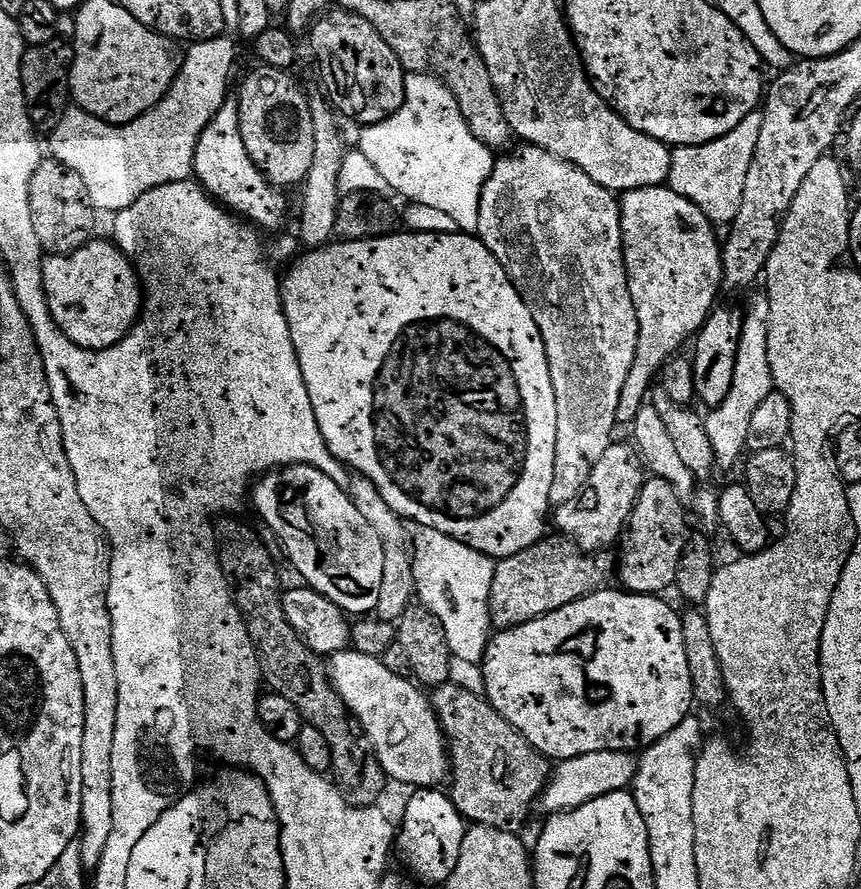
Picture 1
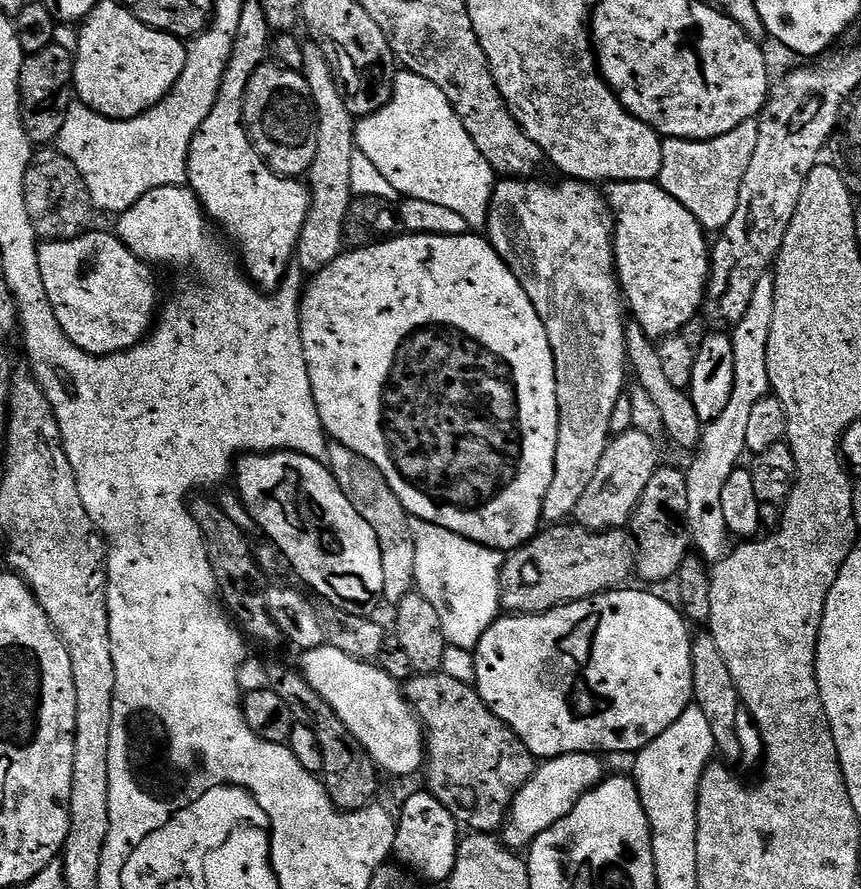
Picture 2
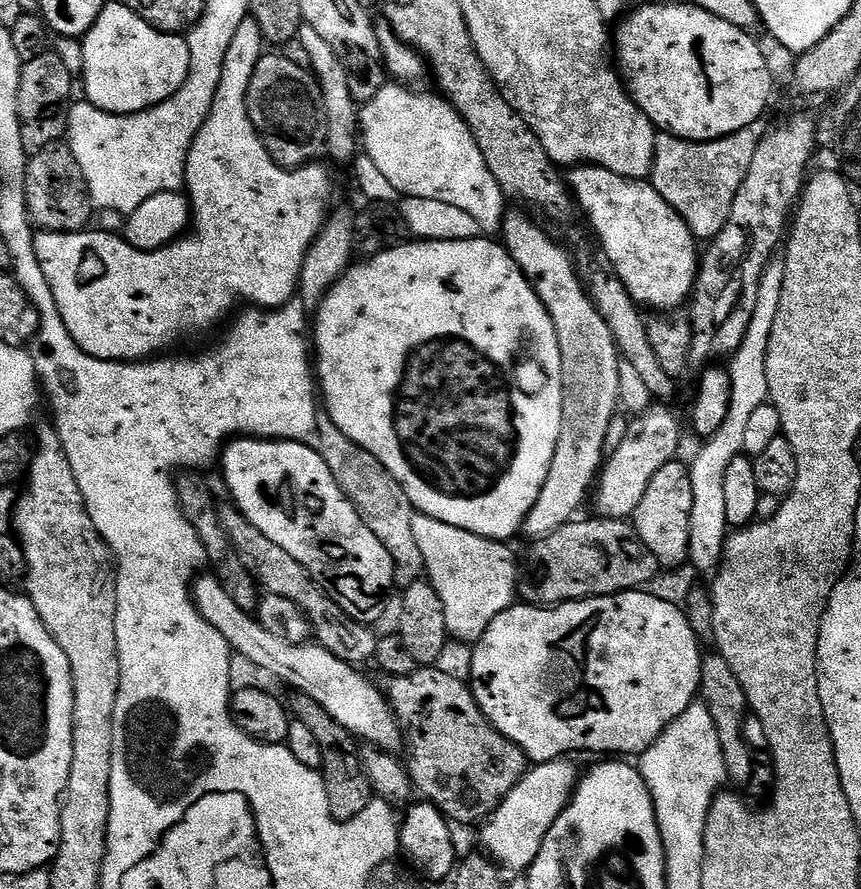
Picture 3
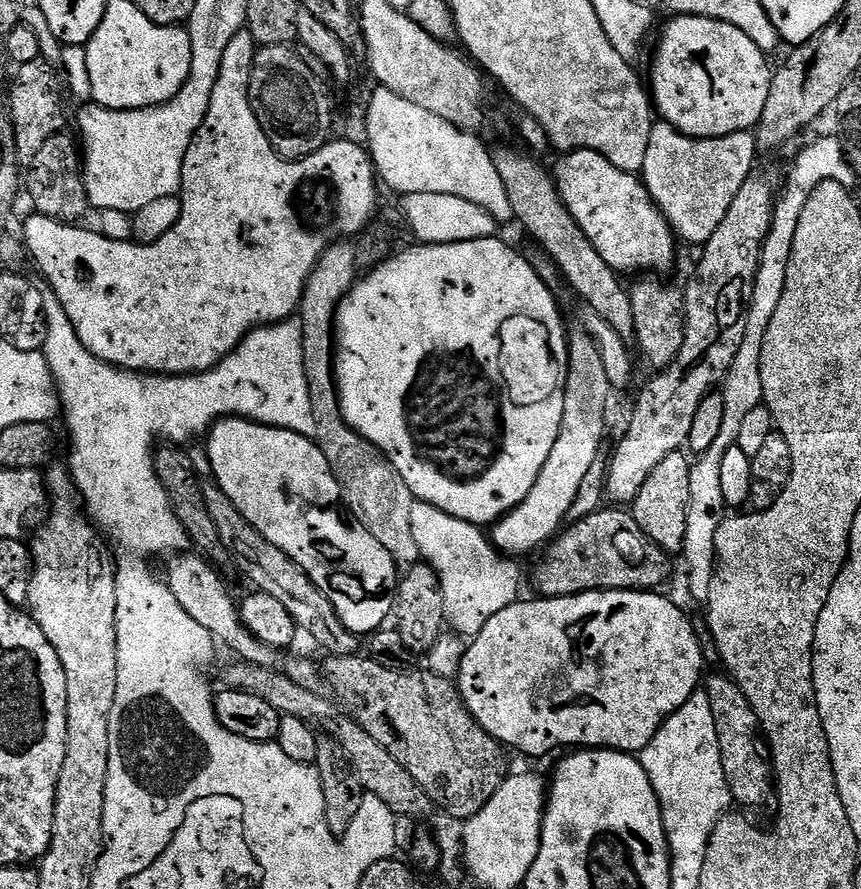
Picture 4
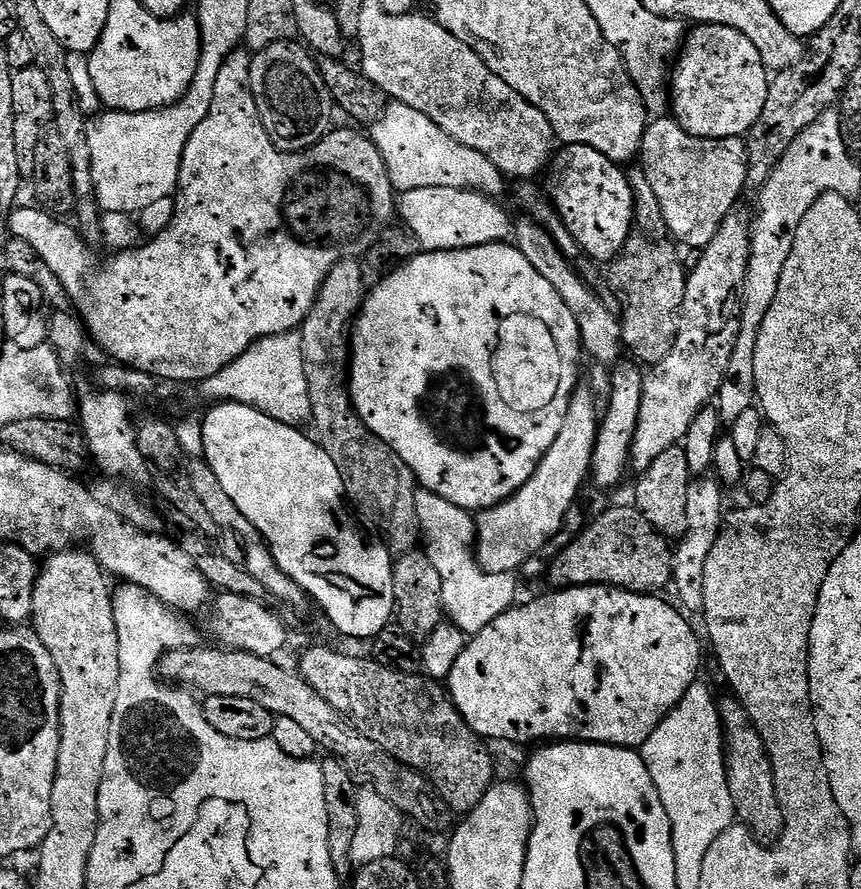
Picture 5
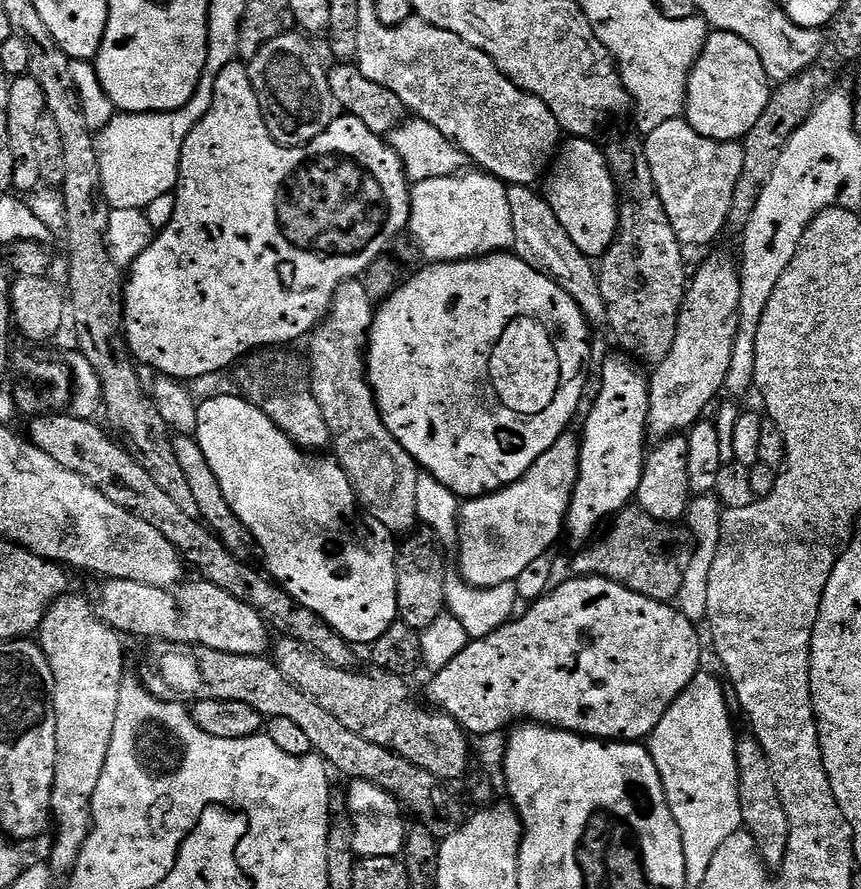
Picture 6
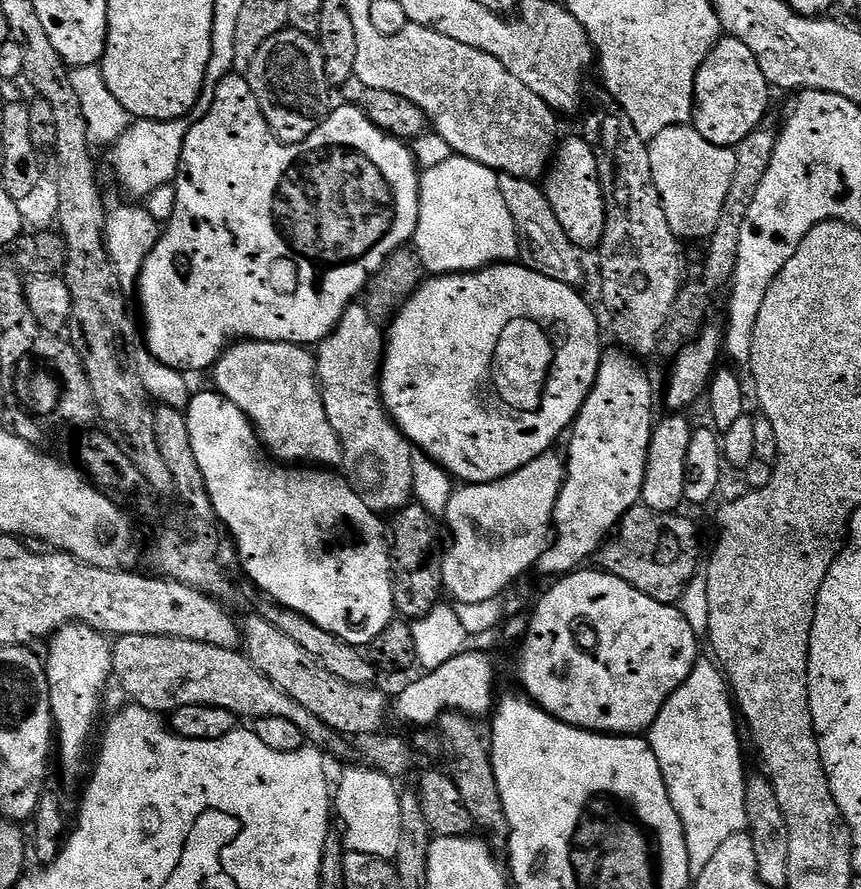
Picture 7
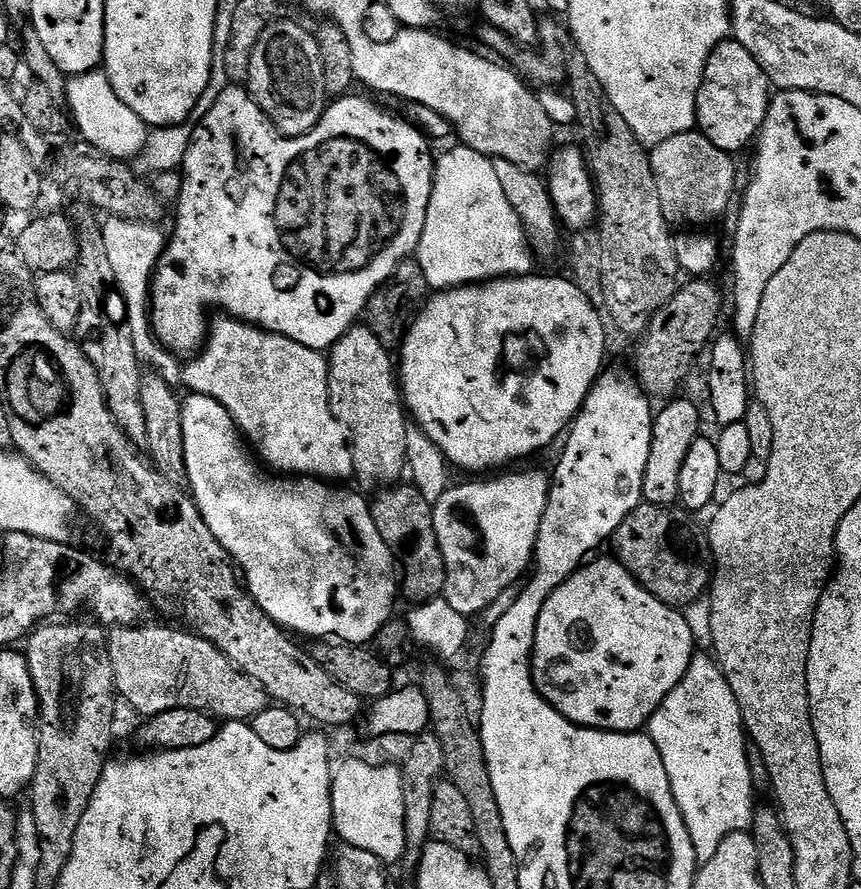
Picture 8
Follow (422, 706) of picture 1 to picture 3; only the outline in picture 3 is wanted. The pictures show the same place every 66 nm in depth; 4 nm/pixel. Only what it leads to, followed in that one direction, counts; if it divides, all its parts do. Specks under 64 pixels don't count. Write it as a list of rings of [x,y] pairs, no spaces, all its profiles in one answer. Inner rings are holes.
[[[197,575],[190,591],[196,608],[226,638],[233,653],[244,660],[249,660],[256,668],[285,680],[302,696],[310,696],[319,702],[326,710],[331,720],[337,720],[353,737],[359,738],[365,745],[378,748],[382,752],[395,753],[396,747],[402,744],[402,729],[396,720],[396,713],[388,703],[387,695],[380,692],[363,676],[363,671],[353,665],[342,662],[330,650],[320,647],[315,642],[307,644],[291,644],[286,638],[278,638],[278,634],[270,634],[260,625],[259,619],[253,613],[242,610],[230,594],[220,585],[215,575]]]

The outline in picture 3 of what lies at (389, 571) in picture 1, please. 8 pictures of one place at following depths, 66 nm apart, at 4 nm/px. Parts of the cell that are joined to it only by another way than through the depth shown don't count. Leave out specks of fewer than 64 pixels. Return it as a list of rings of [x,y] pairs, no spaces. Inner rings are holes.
[[[317,419],[316,444],[346,498],[356,507],[366,526],[376,531],[382,546],[386,546],[386,554],[390,554],[392,565],[396,567],[395,587],[400,590],[409,588],[415,580],[425,575],[422,552],[418,550],[412,529],[414,509],[410,498],[406,498],[394,474],[390,474],[390,470],[386,470],[386,466],[382,466],[382,462],[378,462],[370,450],[362,450],[358,442],[350,442],[350,438],[346,438],[346,434],[342,434],[332,420]]]

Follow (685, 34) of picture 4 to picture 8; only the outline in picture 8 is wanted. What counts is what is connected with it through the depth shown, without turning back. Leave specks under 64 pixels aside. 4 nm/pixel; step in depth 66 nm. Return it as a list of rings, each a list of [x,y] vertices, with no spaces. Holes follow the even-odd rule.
[[[729,38],[712,51],[708,65],[704,67],[702,86],[696,99],[696,123],[699,131],[710,142],[714,142],[718,150],[737,154],[759,137],[768,113],[769,99],[768,75],[764,73],[762,66],[758,66],[750,50],[742,47],[735,38]]]

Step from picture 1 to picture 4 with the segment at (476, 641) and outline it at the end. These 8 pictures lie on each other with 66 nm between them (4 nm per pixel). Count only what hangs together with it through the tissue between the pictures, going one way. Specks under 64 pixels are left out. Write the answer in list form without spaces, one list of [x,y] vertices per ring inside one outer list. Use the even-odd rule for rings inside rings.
[[[413,503],[412,533],[421,559],[438,574],[445,621],[465,638],[477,636],[486,622],[519,599],[522,574],[517,561],[501,556],[479,524],[454,518],[429,504]]]

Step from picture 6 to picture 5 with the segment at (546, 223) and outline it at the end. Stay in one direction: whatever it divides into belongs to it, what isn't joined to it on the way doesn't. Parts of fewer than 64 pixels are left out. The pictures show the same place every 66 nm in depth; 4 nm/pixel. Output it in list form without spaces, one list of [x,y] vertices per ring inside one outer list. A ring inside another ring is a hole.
[[[531,218],[517,219],[514,224],[514,246],[522,254],[526,254],[530,266],[562,294],[562,302],[570,306],[570,314],[574,314],[574,322],[578,322],[580,331],[580,342],[585,353],[588,352],[600,364],[615,366],[621,363],[625,355],[624,339],[622,338],[622,326],[617,313],[608,309],[608,304],[576,273],[576,268],[571,259],[562,254],[562,250],[554,242],[554,238],[544,227]],[[621,355],[621,356],[620,356]]]

